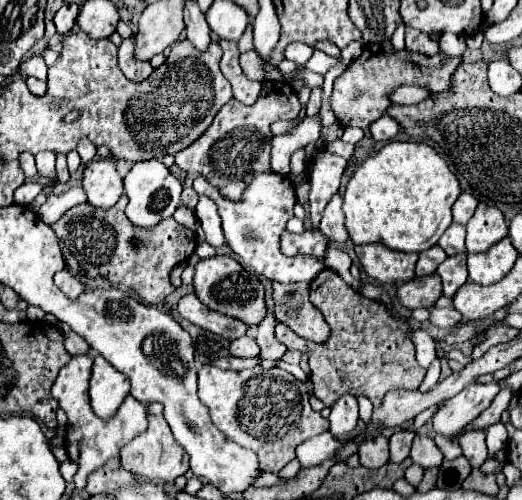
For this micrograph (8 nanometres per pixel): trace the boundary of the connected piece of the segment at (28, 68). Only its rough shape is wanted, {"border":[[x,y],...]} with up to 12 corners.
{"border":[[39,51],[27,61],[21,62],[20,72],[45,81],[48,67]]}

